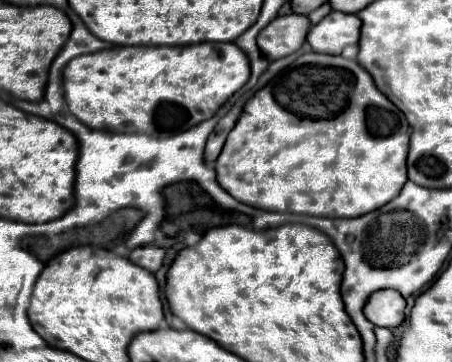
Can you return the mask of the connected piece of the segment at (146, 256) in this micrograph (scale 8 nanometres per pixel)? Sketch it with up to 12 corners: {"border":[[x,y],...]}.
{"border":[[143,245],[129,253],[137,263],[151,273],[161,267],[165,249]]}

